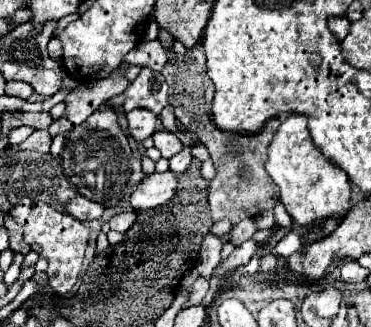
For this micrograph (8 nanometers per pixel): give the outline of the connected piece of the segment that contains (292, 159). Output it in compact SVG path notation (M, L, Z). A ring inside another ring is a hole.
M289 113L281 123L275 139L269 145L267 171L281 189L281 203L285 205L291 219L303 227L317 225L331 217L343 217L351 209L351 183L343 169L327 159L321 159L321 153L311 141L307 131L307 117L301 113Z

